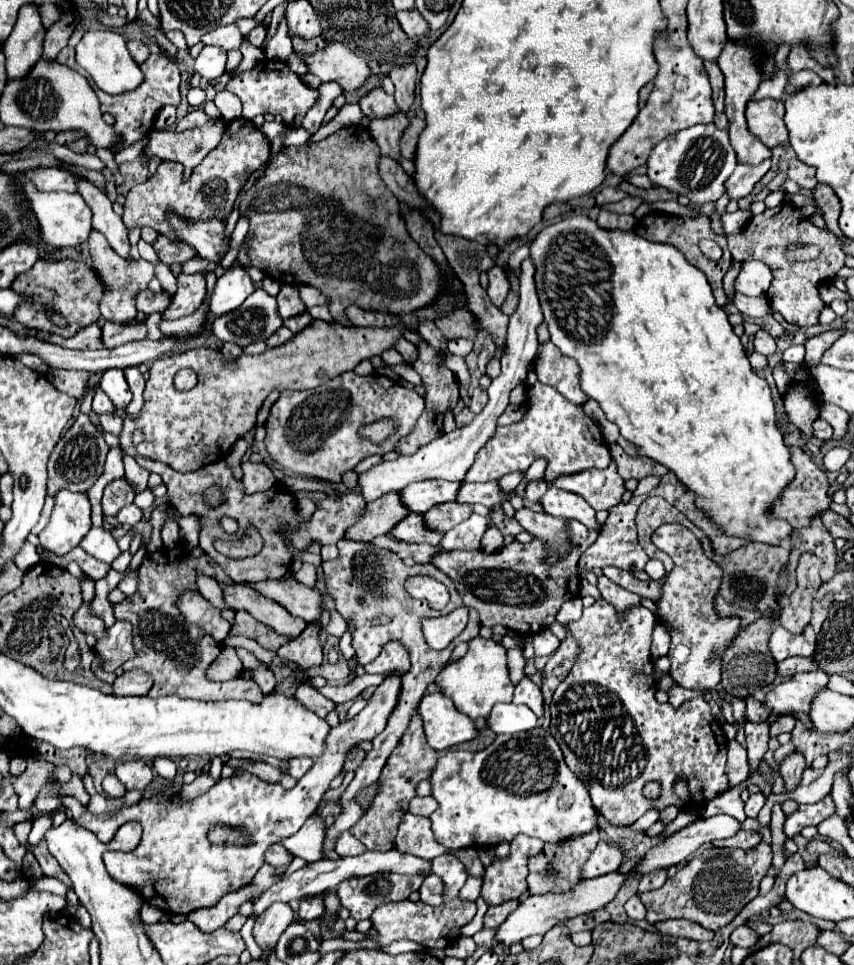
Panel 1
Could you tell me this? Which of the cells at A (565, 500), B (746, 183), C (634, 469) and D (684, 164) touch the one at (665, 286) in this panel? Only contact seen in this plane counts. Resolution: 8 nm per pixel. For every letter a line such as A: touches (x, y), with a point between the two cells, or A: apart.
A: apart
B: apart
C: touches (655, 460)
D: apart

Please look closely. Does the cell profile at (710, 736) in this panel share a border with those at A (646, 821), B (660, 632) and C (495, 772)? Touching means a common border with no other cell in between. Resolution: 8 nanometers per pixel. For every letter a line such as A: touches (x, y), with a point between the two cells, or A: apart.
A: touches (645, 812)
B: touches (650, 642)
C: touches (571, 769)

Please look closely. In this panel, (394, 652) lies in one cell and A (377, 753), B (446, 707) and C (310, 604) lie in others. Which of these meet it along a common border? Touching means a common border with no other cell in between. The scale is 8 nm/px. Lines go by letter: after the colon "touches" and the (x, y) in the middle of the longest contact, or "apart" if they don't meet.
A: touches (405, 649)
B: apart
C: apart

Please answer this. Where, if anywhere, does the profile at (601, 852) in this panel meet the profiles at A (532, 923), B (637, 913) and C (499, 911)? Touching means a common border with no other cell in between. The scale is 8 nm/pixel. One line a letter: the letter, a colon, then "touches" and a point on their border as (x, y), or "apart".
A: touches (601, 875)
B: apart
C: apart

